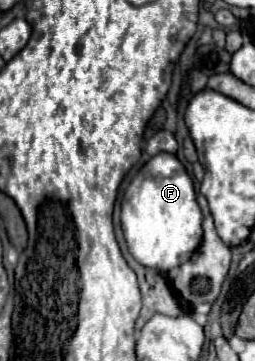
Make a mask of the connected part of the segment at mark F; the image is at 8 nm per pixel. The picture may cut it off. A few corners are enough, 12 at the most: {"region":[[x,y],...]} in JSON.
{"region":[[176,155],[144,163],[120,221],[132,257],[166,273],[202,241]]}

